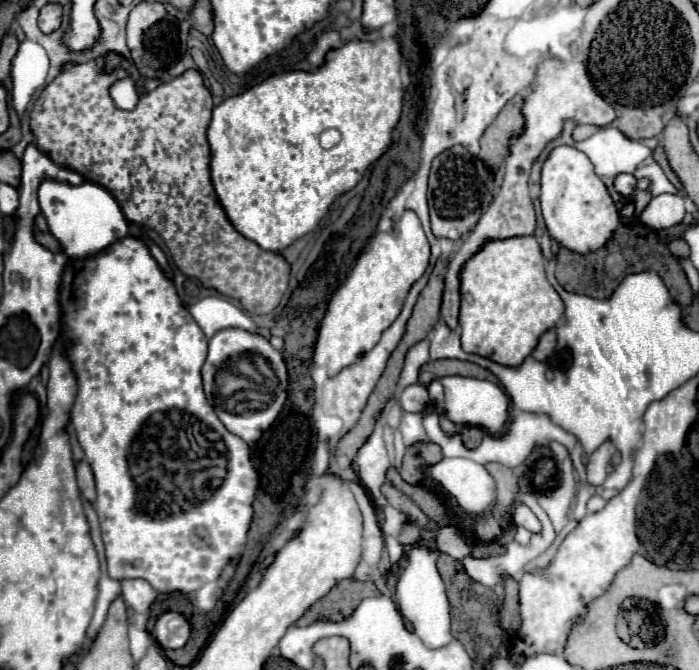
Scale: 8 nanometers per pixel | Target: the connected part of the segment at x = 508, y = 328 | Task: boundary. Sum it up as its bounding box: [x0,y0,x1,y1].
[460,236,564,366]

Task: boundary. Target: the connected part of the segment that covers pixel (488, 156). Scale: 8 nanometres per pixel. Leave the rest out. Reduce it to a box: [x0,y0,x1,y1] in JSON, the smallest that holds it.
[480,96,524,168]

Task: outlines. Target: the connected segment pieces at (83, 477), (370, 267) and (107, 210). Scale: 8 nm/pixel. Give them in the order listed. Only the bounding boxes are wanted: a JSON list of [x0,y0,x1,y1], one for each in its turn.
[[76,460,96,504],[314,212,430,376],[38,178,128,258]]

